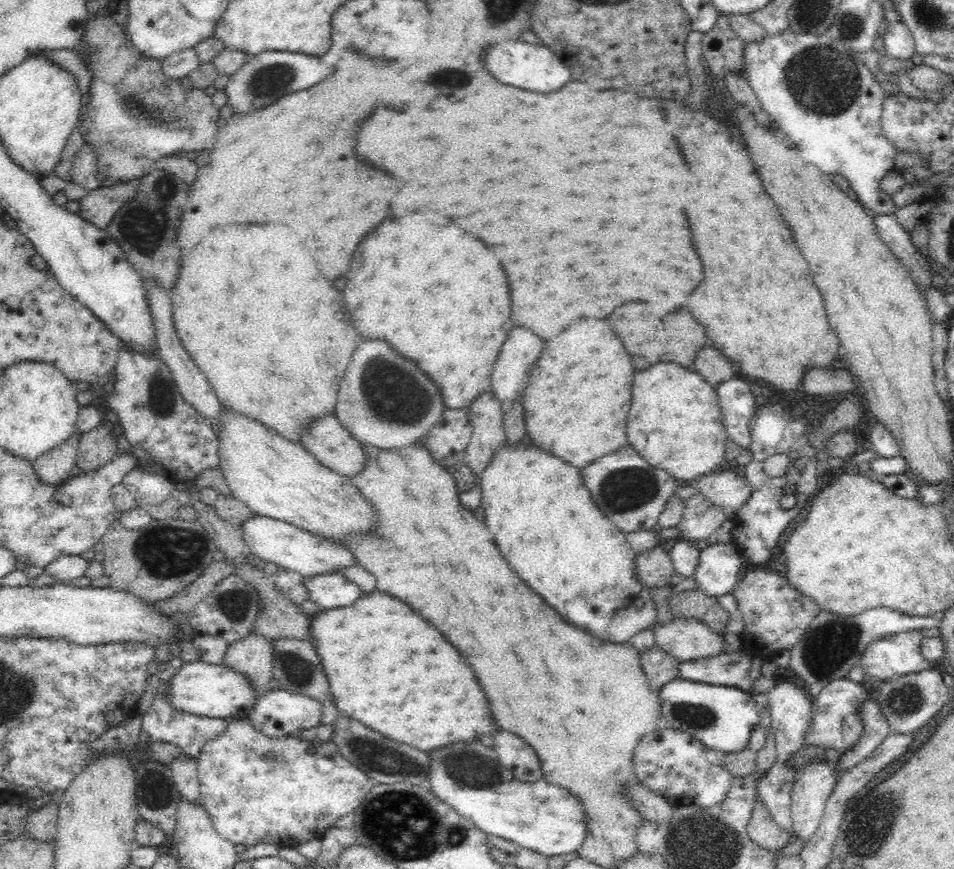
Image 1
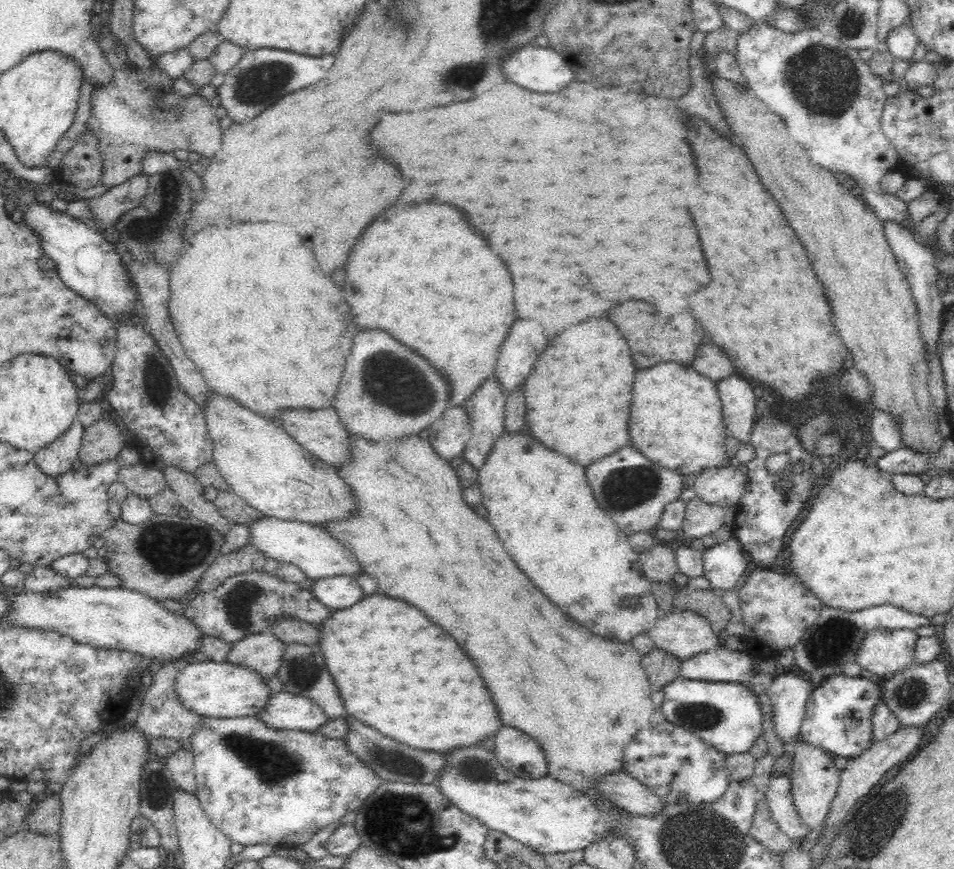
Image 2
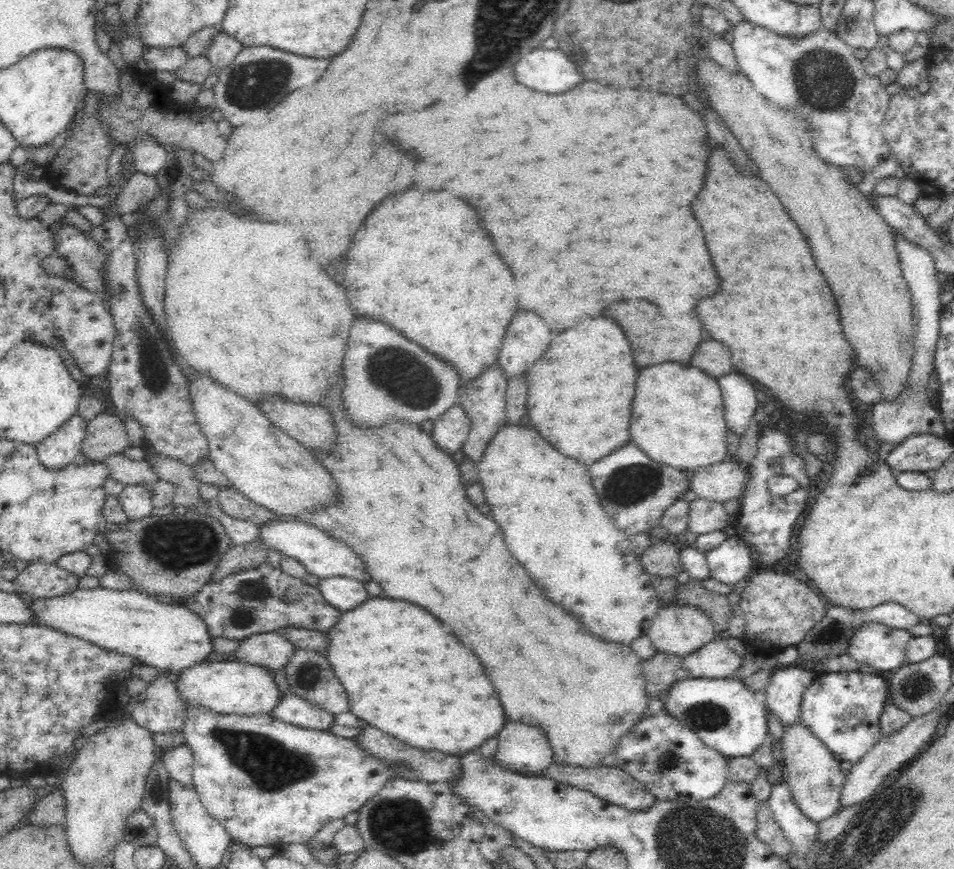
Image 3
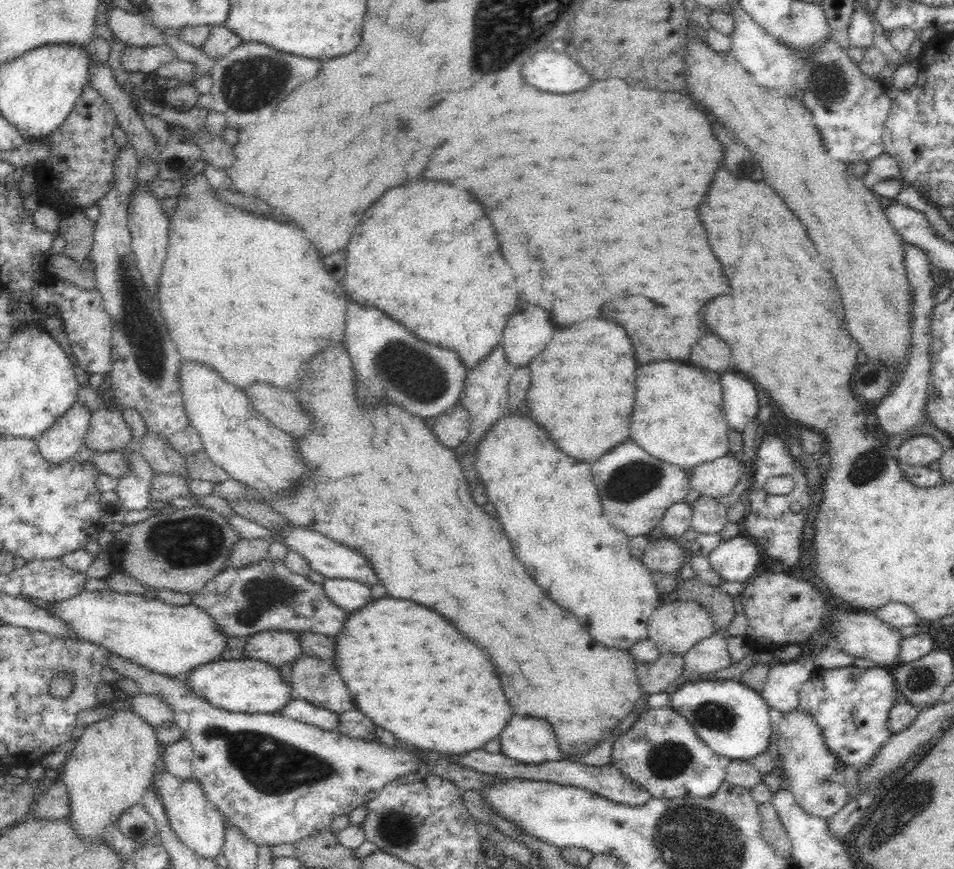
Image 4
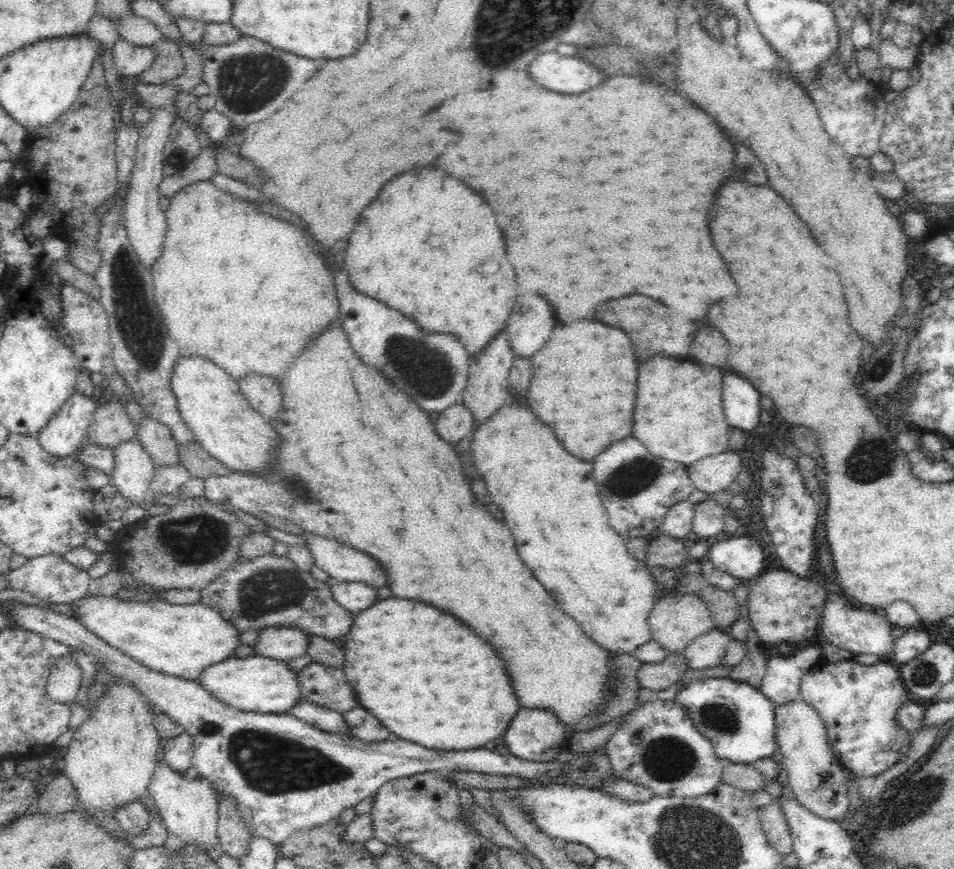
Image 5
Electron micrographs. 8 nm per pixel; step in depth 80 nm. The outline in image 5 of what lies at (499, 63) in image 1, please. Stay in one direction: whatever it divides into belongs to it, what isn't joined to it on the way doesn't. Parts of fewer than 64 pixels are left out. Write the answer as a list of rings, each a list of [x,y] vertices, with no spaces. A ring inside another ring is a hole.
[[[556,52],[540,54],[530,62],[528,72],[542,88],[562,94],[578,94],[606,80],[602,71],[586,60],[560,56]]]

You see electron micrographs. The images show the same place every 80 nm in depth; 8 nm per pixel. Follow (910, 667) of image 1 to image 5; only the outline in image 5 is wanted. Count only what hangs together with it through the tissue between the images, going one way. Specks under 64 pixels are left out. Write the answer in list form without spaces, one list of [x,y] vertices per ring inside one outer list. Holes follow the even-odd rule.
[[[828,594],[826,604],[824,604],[823,613],[819,618],[821,636],[830,644],[834,644],[853,655],[873,654],[878,656],[880,661],[891,661],[891,654],[894,648],[894,637],[890,631],[892,626],[886,620],[886,617],[879,616],[874,610],[856,609],[849,604],[845,596],[838,594]]]

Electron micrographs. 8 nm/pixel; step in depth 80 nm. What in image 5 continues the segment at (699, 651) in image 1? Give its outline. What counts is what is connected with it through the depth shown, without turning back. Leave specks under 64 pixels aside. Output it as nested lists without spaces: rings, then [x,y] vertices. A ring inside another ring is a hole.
[[[674,591],[654,603],[647,623],[651,638],[658,642],[666,653],[683,652],[695,638],[715,629],[711,612],[704,601],[697,596],[690,594],[681,596]]]

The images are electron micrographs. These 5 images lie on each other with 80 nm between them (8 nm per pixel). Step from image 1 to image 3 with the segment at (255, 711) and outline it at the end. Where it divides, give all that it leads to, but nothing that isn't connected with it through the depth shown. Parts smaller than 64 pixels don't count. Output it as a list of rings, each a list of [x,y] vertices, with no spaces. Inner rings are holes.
[[[284,694],[278,704],[267,713],[278,721],[306,729],[330,729],[334,715],[294,694]]]

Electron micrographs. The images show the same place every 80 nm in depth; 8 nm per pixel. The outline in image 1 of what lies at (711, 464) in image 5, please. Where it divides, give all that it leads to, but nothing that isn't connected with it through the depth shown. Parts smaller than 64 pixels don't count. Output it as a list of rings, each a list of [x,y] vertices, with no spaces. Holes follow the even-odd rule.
[[[734,466],[726,467],[724,471],[720,469],[706,474],[696,479],[696,487],[702,497],[712,502],[712,504],[724,512],[727,520],[732,520],[736,516],[739,508],[752,496],[752,489],[745,480],[741,470]]]

